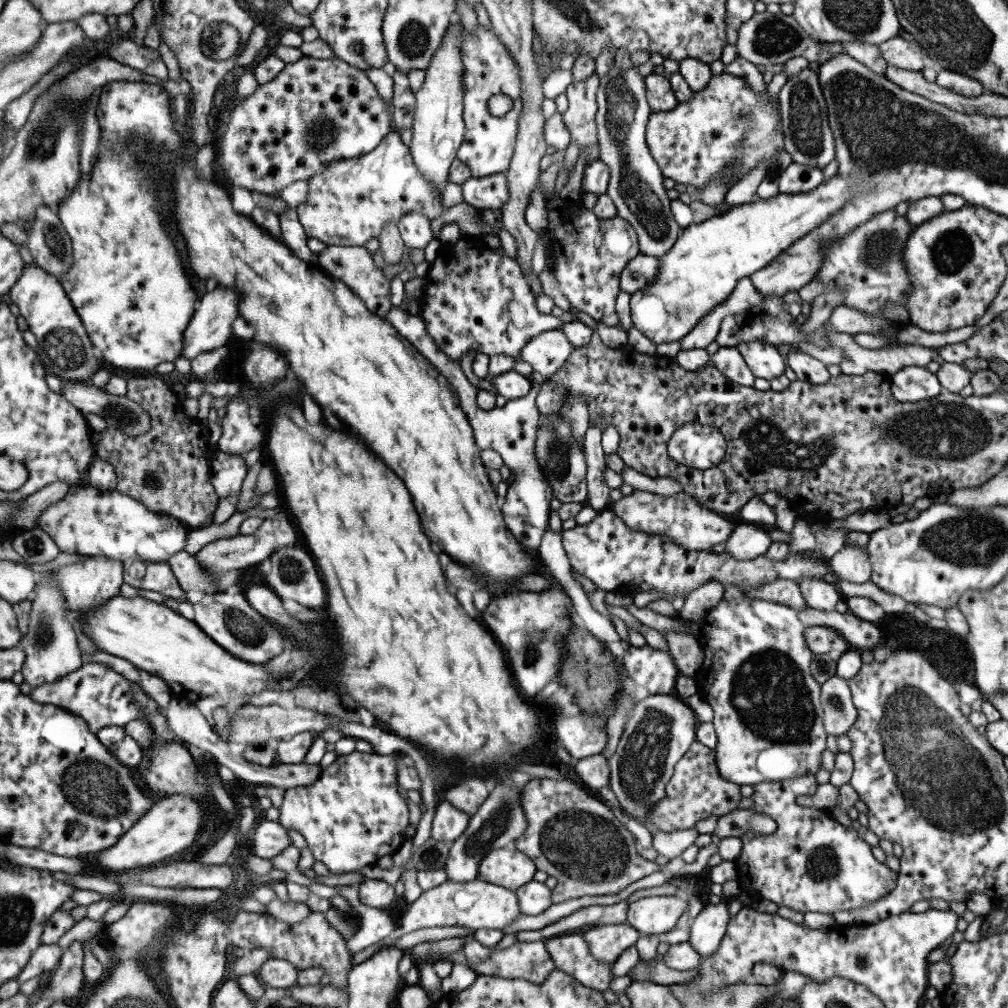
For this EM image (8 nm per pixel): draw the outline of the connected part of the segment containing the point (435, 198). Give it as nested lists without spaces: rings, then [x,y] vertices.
[[[391,129],[377,146],[368,153],[347,161],[341,159],[329,161],[318,173],[313,173],[307,180],[307,196],[294,210],[299,225],[307,238],[315,238],[326,246],[361,246],[368,239],[379,235],[385,224],[397,223],[407,212],[419,212],[429,221],[441,215],[441,191],[434,189],[413,164],[408,146],[399,139],[399,132]]]

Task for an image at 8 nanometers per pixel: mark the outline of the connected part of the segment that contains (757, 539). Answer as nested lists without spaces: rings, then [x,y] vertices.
[[[735,524],[733,532],[724,542],[724,552],[735,560],[751,560],[765,553],[771,539],[761,526]]]

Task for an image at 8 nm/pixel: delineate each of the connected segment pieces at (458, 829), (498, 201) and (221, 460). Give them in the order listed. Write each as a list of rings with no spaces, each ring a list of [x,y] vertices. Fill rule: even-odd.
[[[442,801],[434,810],[430,838],[451,843],[465,831],[469,817],[464,812],[453,808],[447,801]]]
[[[506,170],[481,178],[469,177],[460,184],[463,202],[475,210],[495,209],[500,212],[510,195],[505,173]]]
[[[216,451],[208,463],[210,466],[210,483],[213,492],[220,499],[238,496],[246,475],[244,457]]]

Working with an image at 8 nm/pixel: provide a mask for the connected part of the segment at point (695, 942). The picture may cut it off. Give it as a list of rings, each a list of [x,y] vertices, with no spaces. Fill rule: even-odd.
[[[726,899],[717,904],[703,906],[689,927],[688,943],[704,959],[709,956],[718,945],[726,931],[730,916]]]

